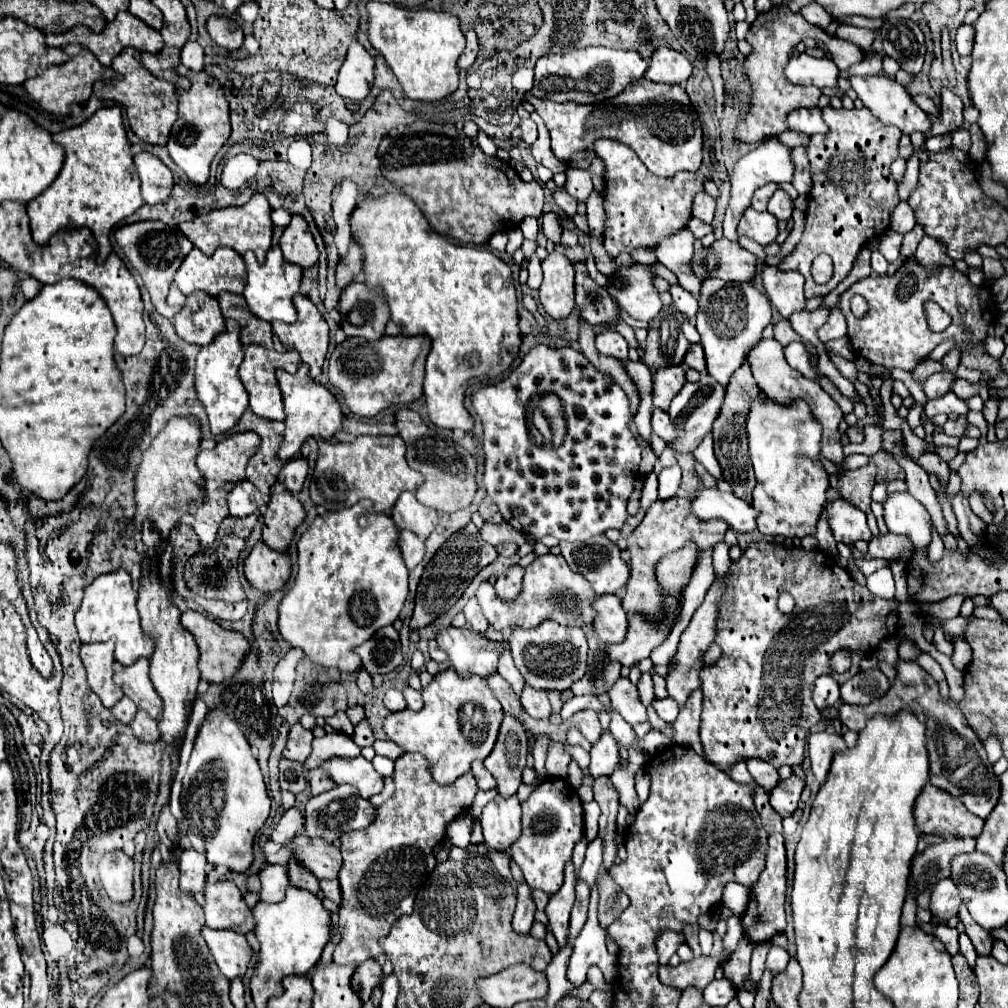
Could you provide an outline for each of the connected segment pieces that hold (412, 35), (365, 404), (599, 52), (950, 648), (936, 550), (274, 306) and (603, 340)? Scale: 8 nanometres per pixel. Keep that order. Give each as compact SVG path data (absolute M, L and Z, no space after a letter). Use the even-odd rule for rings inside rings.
M369 1L369 41L397 75L405 95L415 101L439 101L459 87L457 59L465 49L459 19L431 9L403 9L393 3Z
M425 335L415 337L381 337L379 341L367 341L363 337L351 337L337 345L329 357L329 379L335 389L345 397L347 407L359 417L375 417L383 409L397 403L411 403L423 395L425 359L431 349L431 339Z
M587 47L571 51L565 55L545 55L535 65L535 85L531 89L533 97L549 99L555 103L575 101L581 105L591 105L595 101L611 99L621 93L633 79L643 77L647 71L647 61L635 51L619 51L609 47Z
M935 629L933 644L941 653L951 657L954 652L954 645L946 640L945 634L941 629Z
M933 531L933 533L935 533L935 537L933 537L933 541L931 541L929 549L927 549L927 559L929 559L929 563L937 563L937 561L943 557L943 553L945 553L943 539L937 535L937 531Z
M279 247L269 249L269 253L265 257L265 263L259 263L251 251L247 251L243 255L243 259L247 263L247 273L249 273L243 297L247 299L247 305L249 305L251 313L265 319L265 321L293 323L297 319L297 309L293 305L293 297L297 295L297 291L301 287L303 269L299 265L293 265L293 263L285 261Z
M599 331L595 337L595 345L599 353L615 357L619 361L627 361L627 341L617 331Z

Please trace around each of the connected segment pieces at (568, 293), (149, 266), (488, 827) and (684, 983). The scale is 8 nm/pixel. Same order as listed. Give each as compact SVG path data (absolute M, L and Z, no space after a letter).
M551 251L549 257L543 261L543 283L539 287L539 301L549 317L565 319L571 315L575 307L573 275L573 263L557 251Z
M139 221L139 223L123 225L115 231L115 239L117 239L119 247L123 249L125 257L139 271L145 287L149 289L149 295L151 295L151 301L153 301L155 309L161 315L171 317L175 313L175 309L171 309L165 303L165 299L167 299L169 287L173 283L173 277L175 277L177 269L181 267L183 259L187 257L187 253L193 249L193 243L179 229L171 229L163 221Z
M499 795L485 805L479 817L485 845L493 851L507 851L521 833L521 805L517 797L503 801Z
M723 951L719 959L703 955L703 957L695 957L687 963L681 961L677 967L661 965L659 967L659 979L663 985L671 985L671 987L679 987L679 989L685 989L689 985L697 985L703 989L713 979L719 963L729 955L731 955L729 951Z

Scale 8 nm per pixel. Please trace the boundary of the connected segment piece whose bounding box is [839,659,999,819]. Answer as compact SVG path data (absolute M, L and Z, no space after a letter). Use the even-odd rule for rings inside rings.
M899 659L895 669L897 669L897 677L891 681L891 689L883 697L875 699L871 705L865 705L865 707L847 705L847 703L841 705L839 709L841 723L847 725L847 729L859 733L865 729L865 721L877 713L895 715L901 709L909 709L911 713L919 717L921 723L925 721L925 729L927 729L925 747L929 753L929 781L935 787L945 789L953 797L959 797L973 815L987 819L999 801L999 777L993 773L993 767L987 761L983 743L975 737L975 733L967 725L957 703L951 699L943 699L939 695L937 683L933 681L929 673L925 673L925 669L921 669L915 661L905 661L905 659Z

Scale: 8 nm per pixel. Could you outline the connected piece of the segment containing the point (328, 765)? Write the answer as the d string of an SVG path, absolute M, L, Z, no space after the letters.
M333 757L329 761L323 763L323 767L327 769L329 777L337 783L349 783L355 785L355 789L359 789L363 799L369 799L377 793L381 793L383 789L383 775L379 775L373 767L371 761L367 761L365 757Z

